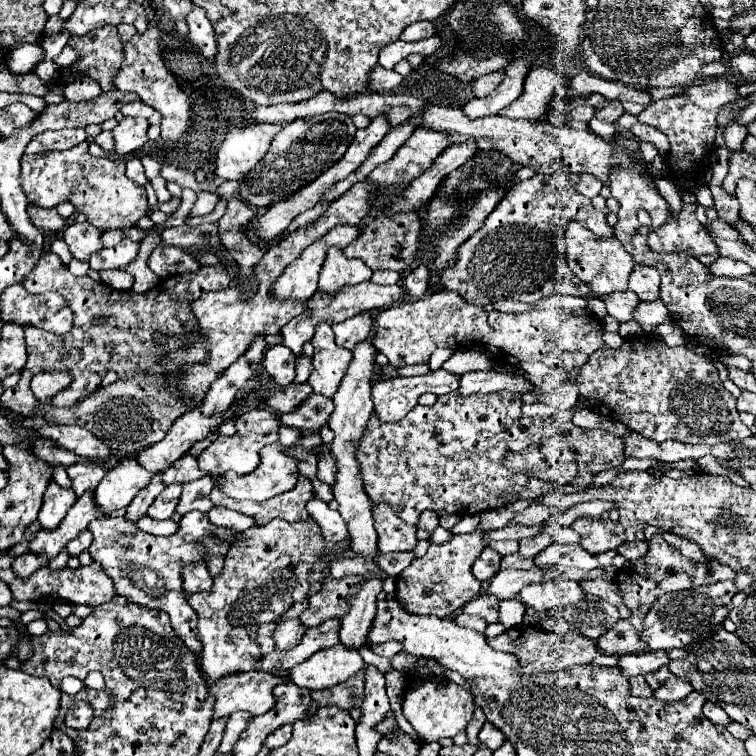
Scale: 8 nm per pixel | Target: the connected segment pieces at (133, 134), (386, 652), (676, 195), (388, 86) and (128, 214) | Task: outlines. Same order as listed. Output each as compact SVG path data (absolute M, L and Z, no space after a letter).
M123 118L111 130L115 140L115 154L121 158L143 148L147 144L147 128L149 124L143 118Z
M389 640L389 642L385 642L385 644L373 644L371 646L373 648L373 652L375 654L379 654L379 656L387 656L387 658L393 658L397 652L401 652L403 650L403 644L401 642L397 642L397 640Z
M659 178L655 180L659 194L667 201L673 210L673 214L678 214L683 207L683 201L675 183L668 178Z
M379 66L379 68L371 70L369 90L373 90L373 92L391 92L393 88L397 88L401 84L401 80L403 80L403 76L399 72Z
M87 142L67 152L39 152L23 154L21 158L21 188L27 202L39 208L55 208L61 202L71 202L77 212L87 216L87 222L103 232L133 228L147 212L145 186L137 186L129 178L115 174L121 186L105 186L103 158L95 158L87 152Z

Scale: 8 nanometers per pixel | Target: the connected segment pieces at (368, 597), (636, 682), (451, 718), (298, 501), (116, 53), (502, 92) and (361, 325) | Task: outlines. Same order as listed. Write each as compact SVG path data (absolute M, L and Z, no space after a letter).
M365 574L363 588L351 598L351 610L341 620L341 644L349 648L359 648L367 642L367 632L371 628L371 620L375 618L375 598L383 590L383 580L373 574Z
M631 676L629 678L629 686L631 686L631 696L639 696L639 698L649 698L651 696L651 688L647 686L645 678L643 676Z
M411 676L407 682L405 698L403 698L403 716L409 720L417 736L425 742L433 742L443 736L453 738L455 734L463 732L473 718L473 710L475 710L473 696L455 682L445 680L441 684L437 680L419 678L419 676Z
M299 476L297 486L293 490L283 492L281 496L275 496L263 504L231 500L229 496L223 496L223 492L219 492L217 488L213 488L211 492L211 500L215 506L225 506L225 508L243 512L247 516L253 516L257 518L257 526L263 526L271 522L273 518L283 518L287 522L299 522L299 520L309 518L305 510L305 502L309 498L313 498L313 486L311 486L311 480L303 476Z
M103 26L83 38L69 38L69 46L79 52L79 60L69 66L75 78L91 76L103 92L115 90L113 78L123 64L123 42L115 26Z
M515 60L511 66L507 66L505 80L489 96L473 98L463 106L465 116L475 120L481 116L499 114L499 110L503 110L507 104L511 104L511 100L515 100L515 96L519 96L519 92L523 92L523 76L527 74L527 68L529 62L525 60Z
M359 314L359 316L353 316L345 322L333 324L337 344L347 350L353 350L359 342L367 340L371 336L373 328L375 328L375 320L371 314Z

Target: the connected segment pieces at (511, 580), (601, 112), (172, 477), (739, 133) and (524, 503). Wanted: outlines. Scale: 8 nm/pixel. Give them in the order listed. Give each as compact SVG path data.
M531 568L531 570L499 570L495 578L491 578L485 594L495 596L499 600L505 598L515 598L523 586L531 582L541 582L541 580L551 580L557 568Z
M605 100L595 110L595 118L607 120L607 122L613 122L613 124L621 118L621 114L623 114L623 106L621 106L619 100Z
M185 454L185 456L183 456L181 460L177 460L169 470L165 470L163 482L165 482L165 484L175 484L175 482L183 484L183 482L193 482L193 480L197 480L197 478L201 478L201 476L205 476L205 472L199 470L197 458Z
M735 112L733 122L731 122L731 124L727 126L727 130L725 130L725 144L727 144L727 148L729 148L729 156L733 156L735 152L741 150L741 144L743 144L743 140L745 140L745 136L747 136L747 132L745 132L745 128L741 128L741 126L737 124L737 112Z
M534 499L518 500L513 504L508 504L497 510L486 510L480 514L481 520L477 529L488 531L503 528L511 518L529 507L532 503L534 503Z

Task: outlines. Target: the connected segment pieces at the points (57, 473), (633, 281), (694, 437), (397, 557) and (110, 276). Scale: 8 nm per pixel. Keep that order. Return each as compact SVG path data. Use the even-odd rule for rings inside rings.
M61 465L54 468L52 473L52 480L63 488L71 488L72 483L69 479L66 469Z
M635 264L629 276L629 290L633 290L639 296L639 300L659 300L659 272L651 266Z
M645 334L633 342L623 342L621 348L599 348L597 352L593 352L591 360L581 368L575 384L579 388L579 402L585 400L591 410L607 416L609 420L619 420L631 430L655 442L685 438L681 442L719 444L751 436L751 430L741 422L739 412L735 408L737 400L719 382L717 368L705 356L695 354L687 346L671 348L651 334Z
M393 552L393 554L379 554L375 562L389 576L399 576L399 572L403 572L411 564L413 558L415 558L413 552Z
M103 270L99 272L101 282L115 288L115 290L131 290L133 286L133 276L125 270Z

